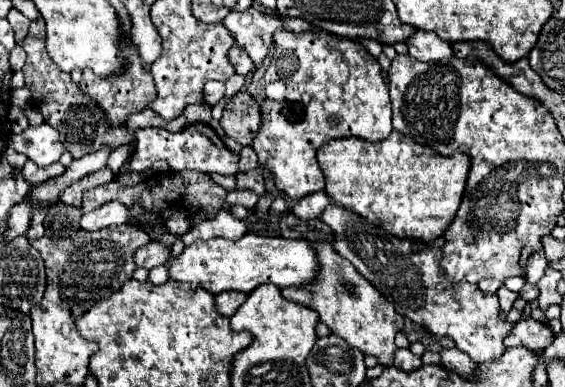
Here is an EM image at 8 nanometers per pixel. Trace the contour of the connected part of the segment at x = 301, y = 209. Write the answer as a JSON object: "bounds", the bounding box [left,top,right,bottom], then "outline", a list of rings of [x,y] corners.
{"bounds":[293,192,331,220],"outline":[[[315,192],[315,194],[309,194],[305,198],[301,198],[299,202],[295,202],[293,206],[293,214],[301,220],[313,220],[313,218],[319,218],[321,212],[327,208],[331,200],[327,198],[325,192]]]}

